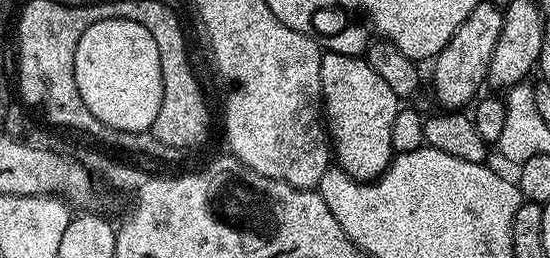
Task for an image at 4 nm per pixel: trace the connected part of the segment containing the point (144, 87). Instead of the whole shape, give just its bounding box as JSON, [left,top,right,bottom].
[75,18,163,132]

